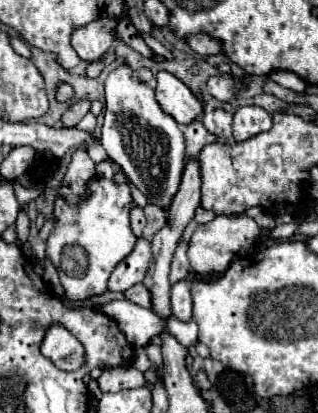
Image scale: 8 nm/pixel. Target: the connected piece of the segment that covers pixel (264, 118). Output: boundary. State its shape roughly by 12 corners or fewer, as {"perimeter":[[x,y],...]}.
{"perimeter":[[243,106],[233,116],[235,140],[247,140],[271,128],[271,114]]}

